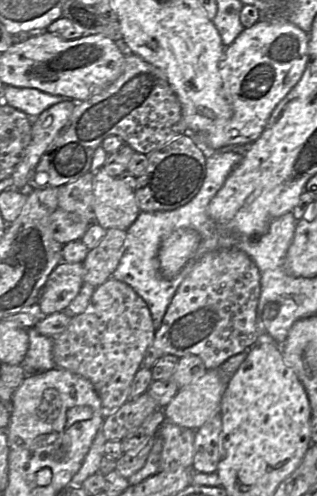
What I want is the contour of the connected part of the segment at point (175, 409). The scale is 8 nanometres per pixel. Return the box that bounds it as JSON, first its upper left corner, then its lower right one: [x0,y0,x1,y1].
[163,369,226,430]

